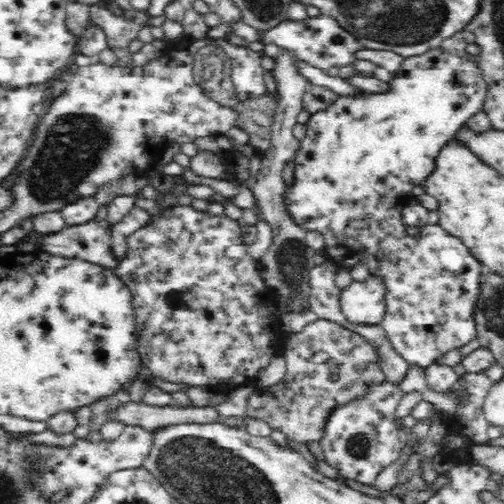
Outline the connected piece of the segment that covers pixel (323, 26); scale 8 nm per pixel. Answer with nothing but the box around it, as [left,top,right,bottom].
[256,14,363,71]

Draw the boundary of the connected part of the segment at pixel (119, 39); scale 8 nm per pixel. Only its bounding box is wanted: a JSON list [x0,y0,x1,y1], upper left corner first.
[88,2,150,49]

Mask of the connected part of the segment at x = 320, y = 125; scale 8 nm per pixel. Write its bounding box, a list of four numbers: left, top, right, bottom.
[287,45,489,367]

